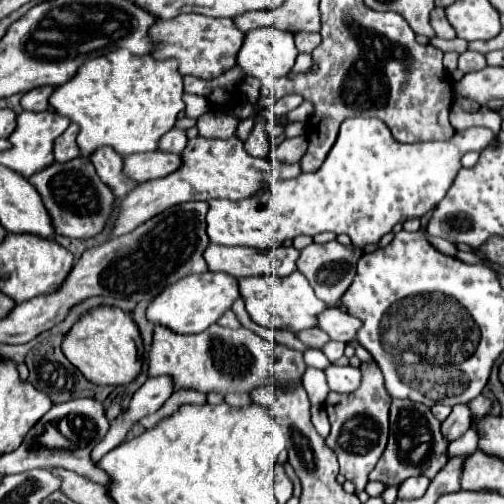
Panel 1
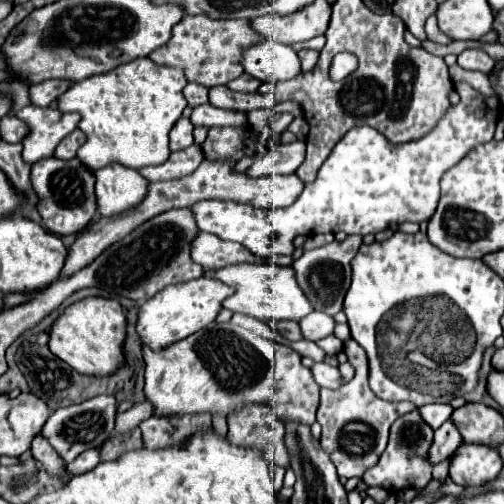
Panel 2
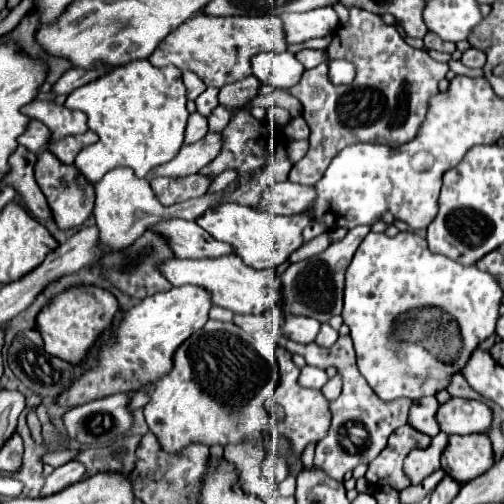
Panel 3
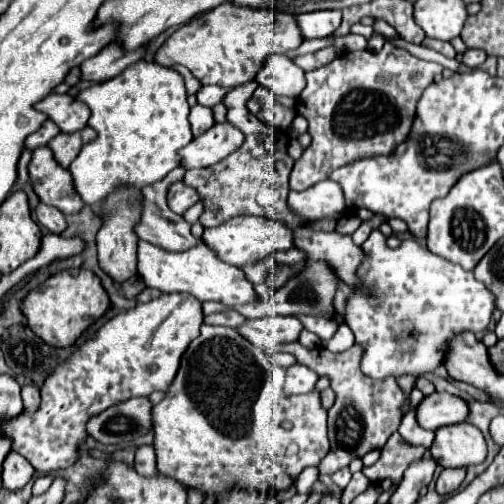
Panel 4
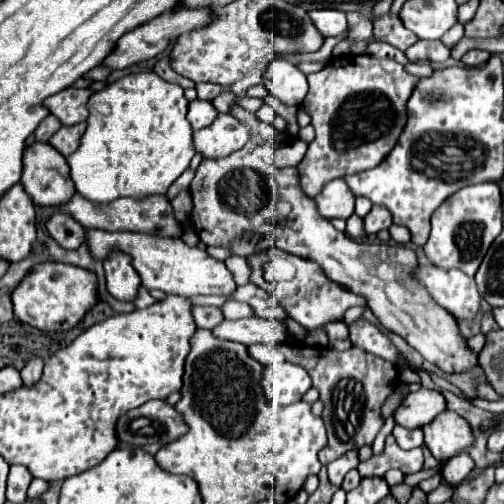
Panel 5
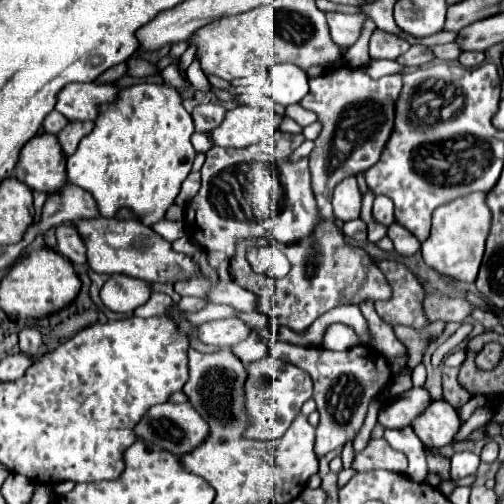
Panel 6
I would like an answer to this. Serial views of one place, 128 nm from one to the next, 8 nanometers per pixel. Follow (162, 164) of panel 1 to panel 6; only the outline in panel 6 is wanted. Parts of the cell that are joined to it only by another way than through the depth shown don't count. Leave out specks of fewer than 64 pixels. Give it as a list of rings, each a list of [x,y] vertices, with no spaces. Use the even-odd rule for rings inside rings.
[[[236,106],[224,116],[224,124],[206,132],[214,146],[222,148],[244,148],[260,142],[262,138],[278,130],[280,116],[276,112],[266,112],[252,106]]]

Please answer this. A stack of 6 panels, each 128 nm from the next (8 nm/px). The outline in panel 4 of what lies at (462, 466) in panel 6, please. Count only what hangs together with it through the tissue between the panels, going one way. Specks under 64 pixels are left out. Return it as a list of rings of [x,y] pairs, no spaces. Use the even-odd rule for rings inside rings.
[[[448,468],[448,470],[442,470],[438,480],[436,480],[436,492],[440,496],[448,496],[452,492],[456,492],[464,480],[464,474],[466,470],[464,468]]]

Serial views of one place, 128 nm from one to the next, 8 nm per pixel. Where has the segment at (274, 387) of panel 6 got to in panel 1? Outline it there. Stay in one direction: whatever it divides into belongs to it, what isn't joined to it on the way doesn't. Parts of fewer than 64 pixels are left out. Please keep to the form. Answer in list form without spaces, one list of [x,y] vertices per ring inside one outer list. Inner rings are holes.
[[[332,364],[330,368],[324,370],[324,374],[326,374],[330,390],[334,390],[334,392],[348,394],[348,392],[354,392],[356,388],[360,388],[360,368]]]

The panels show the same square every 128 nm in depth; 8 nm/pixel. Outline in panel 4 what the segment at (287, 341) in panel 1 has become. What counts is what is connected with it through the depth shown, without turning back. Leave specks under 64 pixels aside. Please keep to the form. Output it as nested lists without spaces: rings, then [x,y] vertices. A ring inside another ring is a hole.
[[[300,342],[288,344],[288,352],[294,354],[300,364],[312,368],[319,377],[330,376],[330,386],[336,392],[336,402],[328,410],[330,450],[318,464],[320,474],[330,476],[346,468],[354,458],[362,458],[366,452],[382,448],[386,440],[398,430],[406,394],[396,384],[396,380],[392,380],[392,384],[384,384],[378,380],[370,380],[368,376],[362,374],[360,370],[362,348],[358,344],[341,353],[329,351],[329,358],[321,358],[322,348],[304,348]]]

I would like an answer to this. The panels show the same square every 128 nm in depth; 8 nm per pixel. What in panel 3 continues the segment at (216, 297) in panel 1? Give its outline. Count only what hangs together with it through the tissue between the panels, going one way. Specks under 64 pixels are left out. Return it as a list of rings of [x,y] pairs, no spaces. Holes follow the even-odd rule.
[[[196,286],[170,288],[144,298],[138,306],[126,312],[116,338],[102,348],[100,364],[82,378],[74,380],[60,394],[58,402],[64,406],[80,406],[110,394],[138,390],[146,382],[156,382],[160,376],[170,372],[176,348],[208,322],[208,312],[212,306],[212,296],[208,296],[204,288]]]

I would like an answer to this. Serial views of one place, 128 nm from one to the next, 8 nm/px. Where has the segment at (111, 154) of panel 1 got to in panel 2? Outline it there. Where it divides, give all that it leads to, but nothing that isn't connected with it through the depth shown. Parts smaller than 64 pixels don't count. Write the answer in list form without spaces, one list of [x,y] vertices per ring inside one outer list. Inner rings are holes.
[[[110,164],[110,168],[100,168],[94,172],[96,176],[96,198],[98,212],[102,216],[112,216],[126,212],[138,206],[148,188],[148,180],[142,178],[132,168],[124,168],[122,164]]]

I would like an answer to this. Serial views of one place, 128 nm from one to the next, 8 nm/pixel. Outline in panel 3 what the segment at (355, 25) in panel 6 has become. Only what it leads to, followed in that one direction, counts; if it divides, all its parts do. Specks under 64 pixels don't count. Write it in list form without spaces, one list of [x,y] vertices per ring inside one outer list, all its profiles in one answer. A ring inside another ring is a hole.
[[[316,8],[304,14],[280,14],[284,24],[284,38],[288,44],[322,38],[338,28],[338,14],[328,8]]]

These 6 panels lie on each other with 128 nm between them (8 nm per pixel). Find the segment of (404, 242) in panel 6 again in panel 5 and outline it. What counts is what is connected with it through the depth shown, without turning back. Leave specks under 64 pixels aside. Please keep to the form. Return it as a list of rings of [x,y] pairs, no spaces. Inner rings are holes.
[[[396,224],[390,226],[390,236],[392,236],[392,240],[396,240],[398,244],[406,244],[406,242],[410,240],[410,232],[408,232],[408,228],[404,228],[404,226],[396,226]]]

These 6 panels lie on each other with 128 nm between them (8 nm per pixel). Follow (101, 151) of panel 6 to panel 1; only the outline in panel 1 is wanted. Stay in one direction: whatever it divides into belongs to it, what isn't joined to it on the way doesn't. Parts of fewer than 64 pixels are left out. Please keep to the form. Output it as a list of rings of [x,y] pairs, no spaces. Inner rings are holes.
[[[120,48],[84,62],[70,82],[54,88],[50,106],[80,126],[82,156],[90,156],[100,146],[112,146],[120,156],[128,156],[156,150],[158,138],[174,126],[178,112],[184,110],[182,92],[176,60],[154,60],[150,54],[136,56]]]

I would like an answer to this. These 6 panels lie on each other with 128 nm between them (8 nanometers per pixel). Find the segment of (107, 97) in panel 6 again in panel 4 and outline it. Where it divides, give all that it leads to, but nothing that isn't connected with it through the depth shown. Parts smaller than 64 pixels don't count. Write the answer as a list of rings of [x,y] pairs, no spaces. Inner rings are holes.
[[[50,94],[44,100],[36,102],[36,110],[44,112],[66,134],[82,130],[90,118],[88,106],[68,94]]]

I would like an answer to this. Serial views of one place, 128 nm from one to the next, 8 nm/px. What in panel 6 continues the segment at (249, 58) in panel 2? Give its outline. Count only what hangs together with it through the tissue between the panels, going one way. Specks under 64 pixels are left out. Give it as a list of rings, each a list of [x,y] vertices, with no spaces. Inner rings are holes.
[[[280,62],[270,68],[264,94],[282,106],[298,104],[308,94],[308,76],[302,68],[290,62]]]

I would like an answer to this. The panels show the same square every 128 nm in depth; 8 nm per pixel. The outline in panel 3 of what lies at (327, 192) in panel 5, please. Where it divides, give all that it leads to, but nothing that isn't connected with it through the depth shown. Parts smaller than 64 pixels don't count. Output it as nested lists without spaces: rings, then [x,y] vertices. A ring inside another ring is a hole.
[[[290,180],[276,182],[274,186],[266,188],[260,196],[260,210],[270,214],[300,214],[304,212],[316,198],[316,190],[312,186],[302,186]]]

